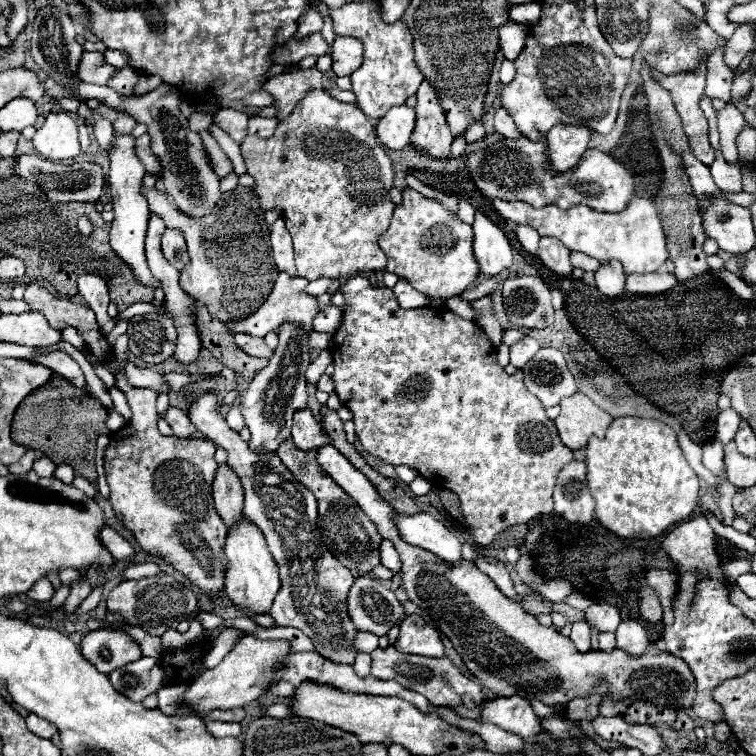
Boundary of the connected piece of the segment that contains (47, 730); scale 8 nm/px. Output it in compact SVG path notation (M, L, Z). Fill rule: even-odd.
M31 713L31 715L27 717L27 725L29 725L29 729L31 729L35 735L45 737L45 739L51 739L51 737L57 733L57 727L55 727L51 721L41 719L41 717L37 717L35 713Z

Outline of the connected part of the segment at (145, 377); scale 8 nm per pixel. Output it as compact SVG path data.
M127 363L127 371L125 371L127 379L135 385L135 387L147 387L147 389L155 389L157 393L171 393L165 377L153 369L141 369L133 363Z

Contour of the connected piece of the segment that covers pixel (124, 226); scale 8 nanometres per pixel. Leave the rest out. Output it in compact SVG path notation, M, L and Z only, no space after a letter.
M125 135L125 137L115 137L115 149L109 151L111 157L111 171L109 171L109 193L113 199L113 213L115 219L111 223L111 247L117 253L119 259L123 259L133 275L135 281L139 281L141 285L147 285L151 289L159 289L161 283L151 275L149 267L147 267L147 259L145 259L145 235L147 235L147 221L149 221L149 207L147 207L147 199L143 199L139 187L141 187L141 179L145 175L145 167L139 163L139 159L135 159L135 137Z

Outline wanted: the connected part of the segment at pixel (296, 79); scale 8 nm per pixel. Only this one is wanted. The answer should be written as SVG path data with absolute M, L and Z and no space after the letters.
M317 67L297 69L291 73L271 77L265 83L265 91L275 97L275 107L279 109L279 119L285 119L311 89L323 87L321 81L323 81L323 73Z

